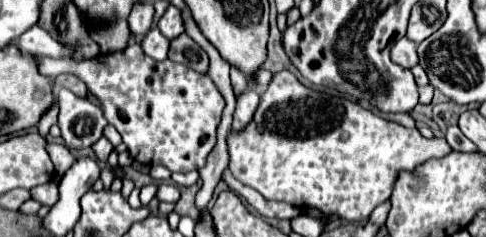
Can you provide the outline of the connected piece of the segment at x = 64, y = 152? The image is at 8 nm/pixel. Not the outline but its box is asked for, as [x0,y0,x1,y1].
[46,142,75,177]

